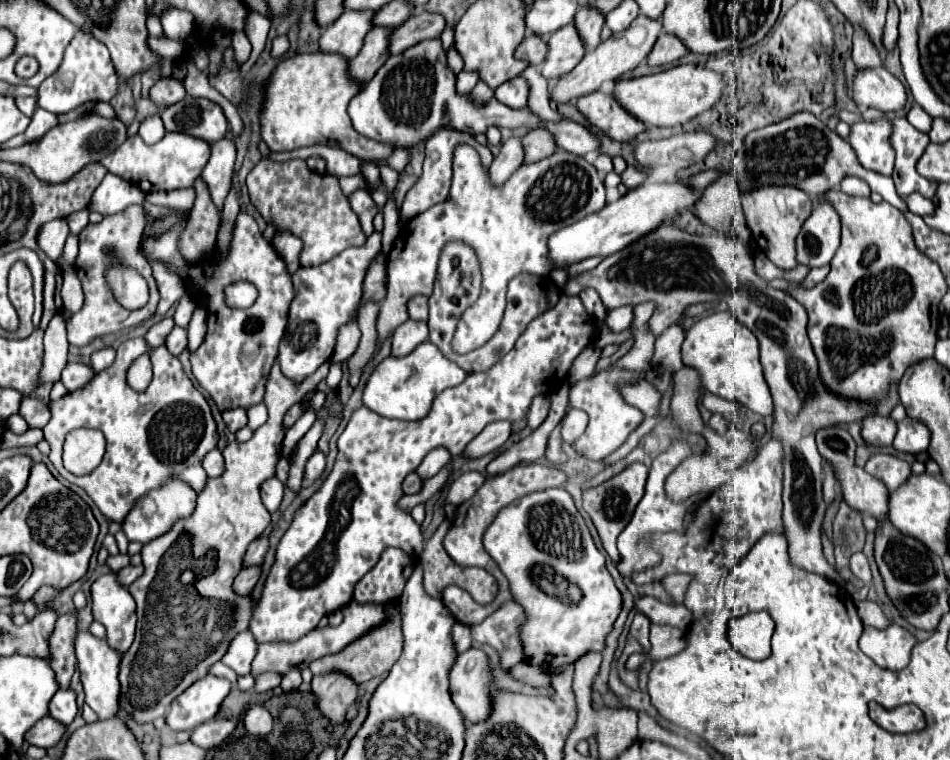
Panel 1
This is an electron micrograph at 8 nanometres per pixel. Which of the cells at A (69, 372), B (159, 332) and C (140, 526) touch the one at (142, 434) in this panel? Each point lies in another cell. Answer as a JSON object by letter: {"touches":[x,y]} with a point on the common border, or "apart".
{"A":{"touches":[84,384]},"B":{"touches":[148,346]},"C":{"touches":[156,488]}}

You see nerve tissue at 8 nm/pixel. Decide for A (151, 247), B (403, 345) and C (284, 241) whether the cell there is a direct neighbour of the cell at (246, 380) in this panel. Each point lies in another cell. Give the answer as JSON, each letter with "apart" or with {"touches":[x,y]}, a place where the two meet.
{"A":{"touches":[167,261]},"B":"apart","C":{"touches":[280,257]}}

